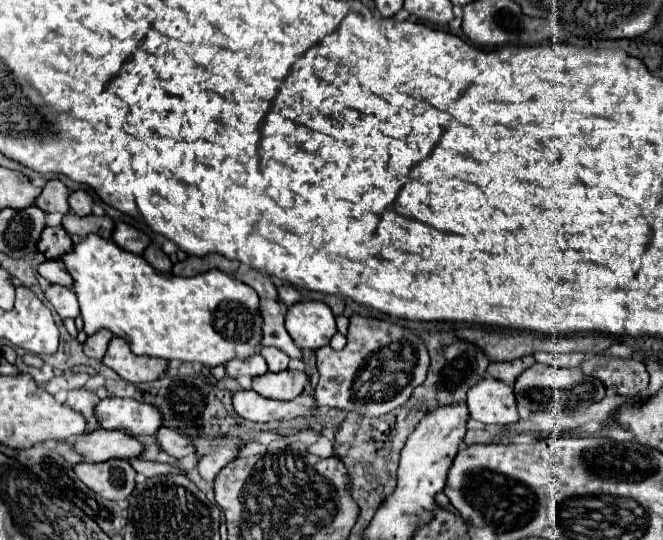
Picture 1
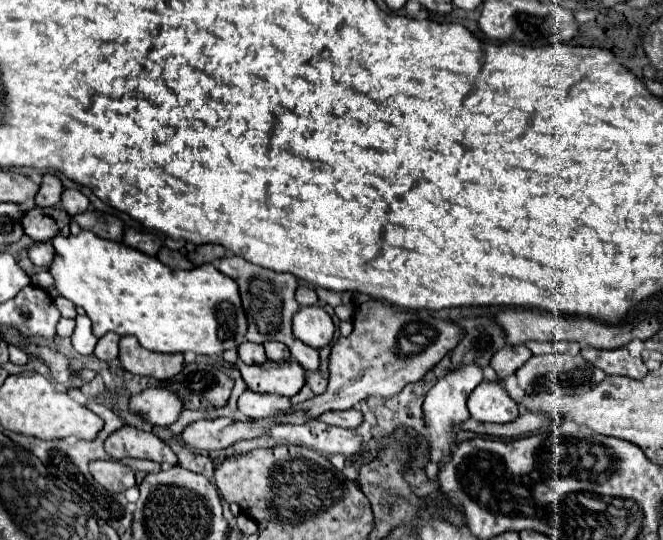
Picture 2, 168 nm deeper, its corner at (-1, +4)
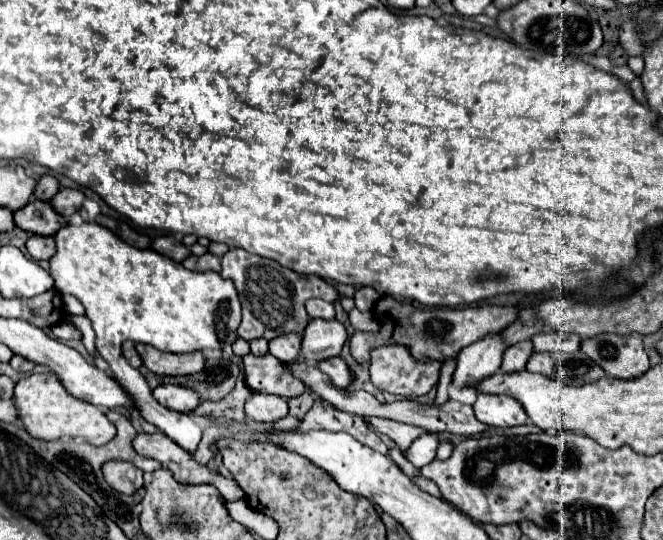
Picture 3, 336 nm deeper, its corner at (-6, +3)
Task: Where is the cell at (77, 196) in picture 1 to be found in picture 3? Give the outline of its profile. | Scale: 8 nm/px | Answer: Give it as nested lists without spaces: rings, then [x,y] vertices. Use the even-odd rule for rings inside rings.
[[[61,188],[55,194],[55,198],[51,198],[51,206],[55,208],[57,214],[61,214],[63,218],[69,218],[83,206],[83,200],[85,200],[85,194],[81,190]]]

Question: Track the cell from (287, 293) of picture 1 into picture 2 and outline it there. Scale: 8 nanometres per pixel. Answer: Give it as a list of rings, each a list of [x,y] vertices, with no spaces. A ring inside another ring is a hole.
[[[300,285],[300,287],[296,289],[296,301],[298,301],[300,305],[314,305],[314,303],[318,303],[318,297],[316,297],[314,289]]]

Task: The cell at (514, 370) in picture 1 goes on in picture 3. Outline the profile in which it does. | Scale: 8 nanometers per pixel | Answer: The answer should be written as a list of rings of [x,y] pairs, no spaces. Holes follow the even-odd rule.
[[[523,340],[523,342],[517,342],[517,344],[509,346],[505,350],[505,354],[503,354],[501,370],[503,372],[519,372],[519,370],[523,370],[531,354],[533,354],[531,340]]]

